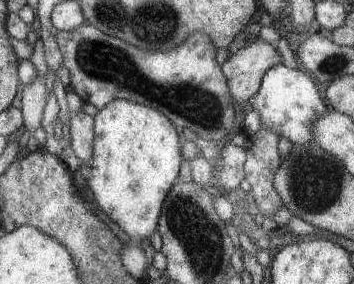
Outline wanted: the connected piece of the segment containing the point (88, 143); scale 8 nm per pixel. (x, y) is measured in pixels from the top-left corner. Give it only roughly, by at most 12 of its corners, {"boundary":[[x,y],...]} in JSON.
{"boundary":[[93,116],[69,119],[70,144],[80,164],[90,168]]}

